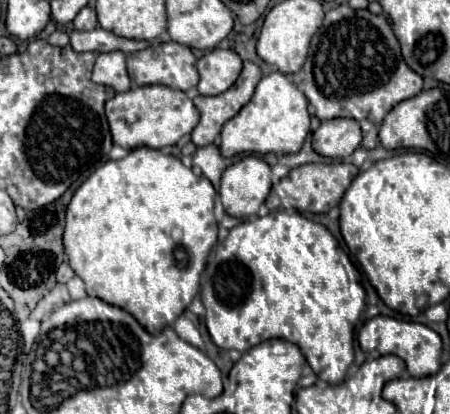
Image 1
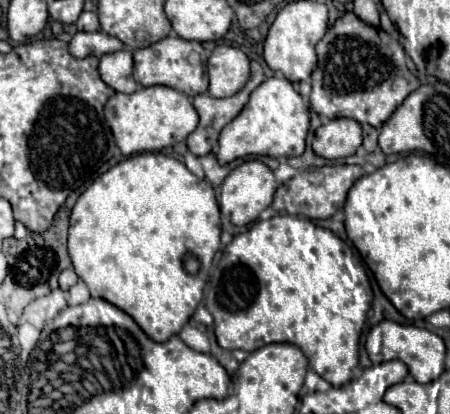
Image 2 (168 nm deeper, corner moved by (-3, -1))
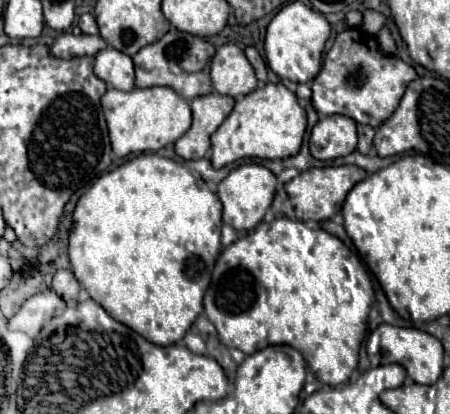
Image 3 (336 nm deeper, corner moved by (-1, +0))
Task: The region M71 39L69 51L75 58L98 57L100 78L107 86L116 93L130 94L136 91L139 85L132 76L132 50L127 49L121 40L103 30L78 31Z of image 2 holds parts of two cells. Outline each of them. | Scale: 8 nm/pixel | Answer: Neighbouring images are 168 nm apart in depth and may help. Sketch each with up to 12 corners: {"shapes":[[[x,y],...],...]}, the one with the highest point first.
{"shapes":[[[103,30],[76,32],[69,43],[75,58],[125,49]],[[131,49],[99,58],[103,82],[116,93],[130,94],[132,76]]]}

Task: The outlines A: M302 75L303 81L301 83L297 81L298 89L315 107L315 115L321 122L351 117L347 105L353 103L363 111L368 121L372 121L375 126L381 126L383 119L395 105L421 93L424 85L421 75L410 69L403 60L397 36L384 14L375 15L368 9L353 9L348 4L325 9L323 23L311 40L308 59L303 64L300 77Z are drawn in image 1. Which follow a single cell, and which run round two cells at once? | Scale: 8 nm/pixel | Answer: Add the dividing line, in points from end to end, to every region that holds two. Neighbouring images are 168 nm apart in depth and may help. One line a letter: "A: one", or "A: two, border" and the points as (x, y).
A: one

